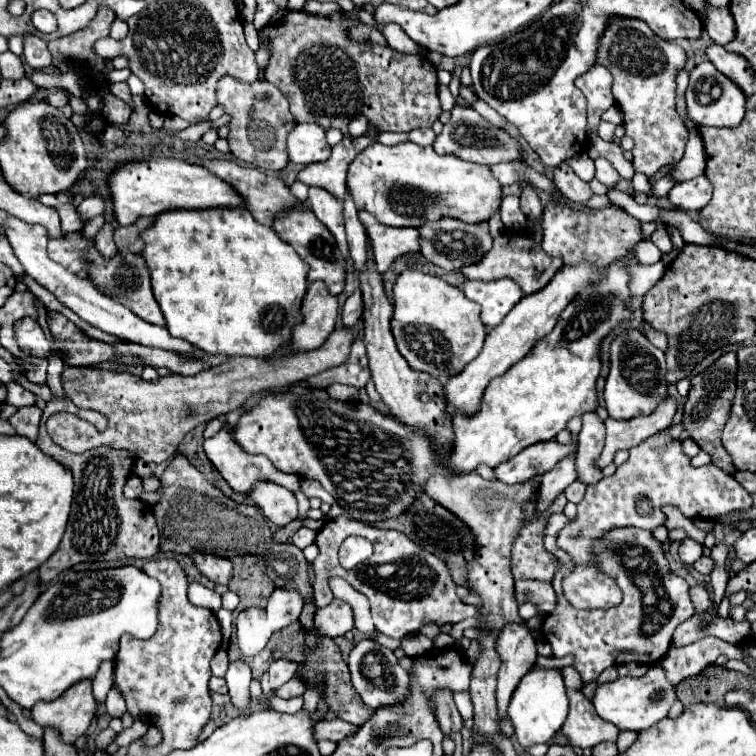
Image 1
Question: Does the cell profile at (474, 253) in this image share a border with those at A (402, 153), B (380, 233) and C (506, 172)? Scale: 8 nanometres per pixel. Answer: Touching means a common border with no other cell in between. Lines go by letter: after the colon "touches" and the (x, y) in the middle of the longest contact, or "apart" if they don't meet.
A: touches (453, 217)
B: touches (418, 239)
C: apart

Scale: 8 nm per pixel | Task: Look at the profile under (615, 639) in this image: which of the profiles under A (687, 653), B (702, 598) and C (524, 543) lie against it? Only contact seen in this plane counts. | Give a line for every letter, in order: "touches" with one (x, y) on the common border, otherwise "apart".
A: touches (665, 654)
B: touches (691, 599)
C: touches (549, 550)

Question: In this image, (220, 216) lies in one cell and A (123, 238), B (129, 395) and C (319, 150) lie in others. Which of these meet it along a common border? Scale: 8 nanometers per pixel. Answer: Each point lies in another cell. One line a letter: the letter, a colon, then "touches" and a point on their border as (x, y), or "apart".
A: touches (140, 233)
B: touches (248, 356)
C: apart

